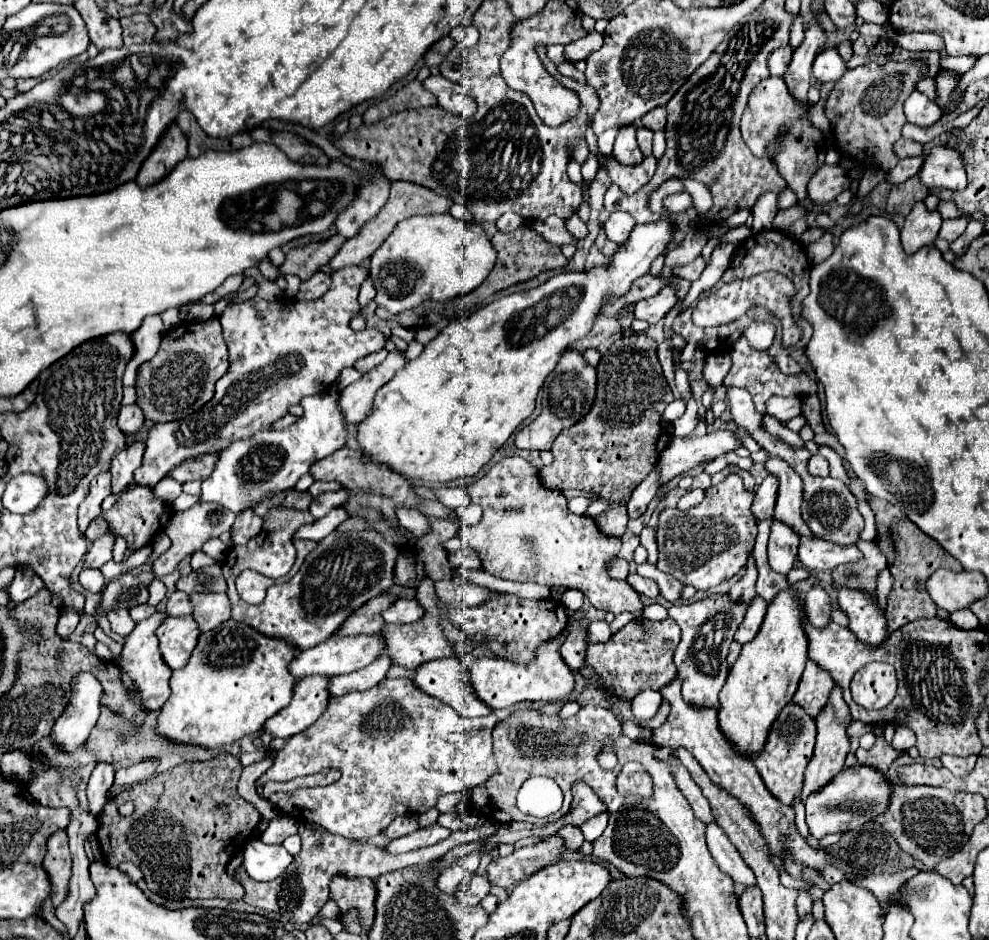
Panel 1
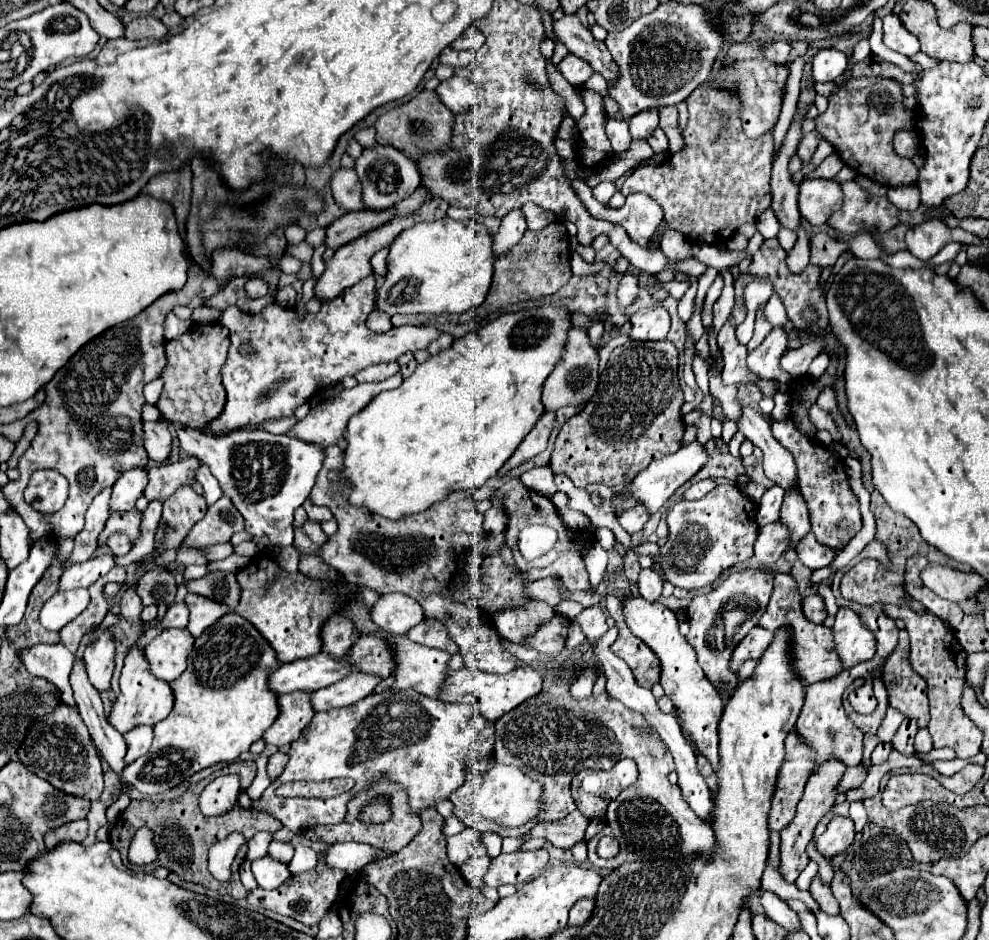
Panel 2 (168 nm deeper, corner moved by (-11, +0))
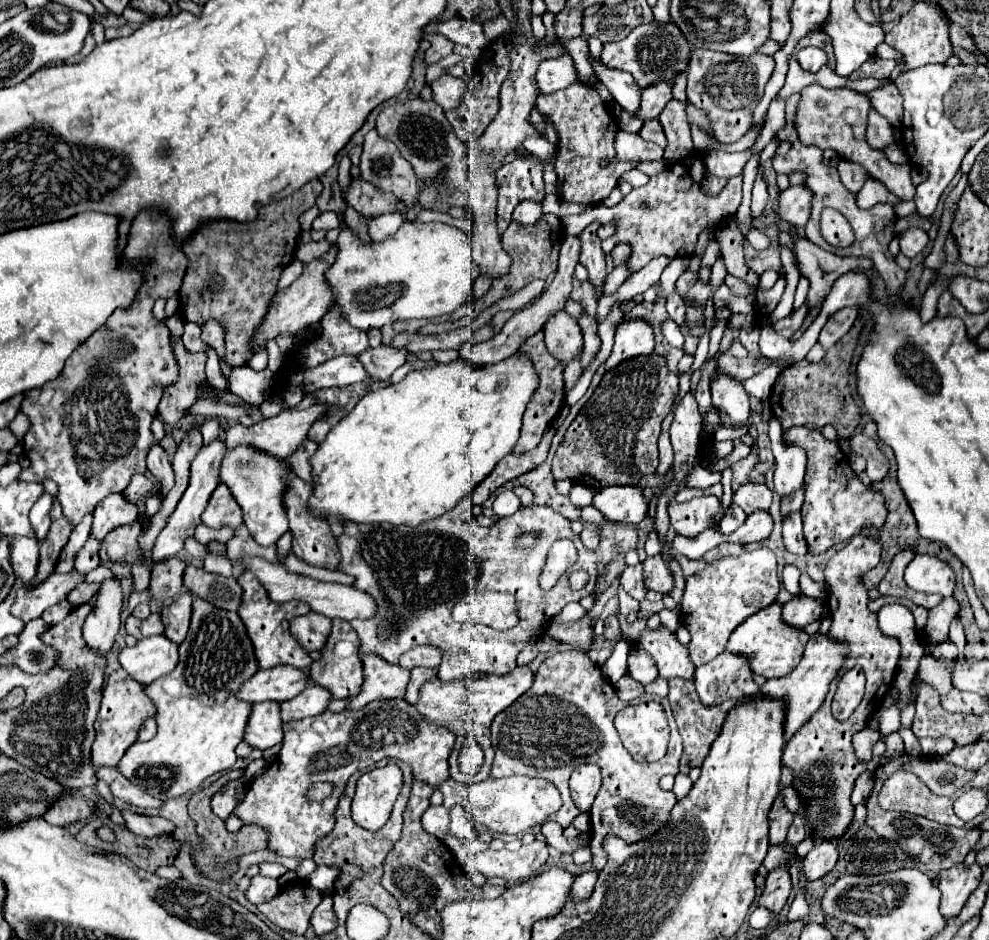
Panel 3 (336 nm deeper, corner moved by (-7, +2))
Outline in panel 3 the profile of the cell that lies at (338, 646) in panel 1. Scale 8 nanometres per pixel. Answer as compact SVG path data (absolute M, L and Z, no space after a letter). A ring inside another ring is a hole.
M276 665L272 669L260 669L240 689L238 697L250 703L258 701L288 701L302 693L310 683L308 671L292 665Z

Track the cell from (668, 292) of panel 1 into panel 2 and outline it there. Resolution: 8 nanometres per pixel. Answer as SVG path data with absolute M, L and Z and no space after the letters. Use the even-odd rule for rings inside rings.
M658 305L650 309L638 309L630 317L632 329L628 333L634 341L662 341L666 339L666 333L670 329L670 315L668 311Z

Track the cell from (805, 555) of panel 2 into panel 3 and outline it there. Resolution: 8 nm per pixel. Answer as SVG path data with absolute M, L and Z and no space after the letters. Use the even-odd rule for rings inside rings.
M794 513L784 519L784 545L794 555L808 555L808 543L802 533L802 517Z

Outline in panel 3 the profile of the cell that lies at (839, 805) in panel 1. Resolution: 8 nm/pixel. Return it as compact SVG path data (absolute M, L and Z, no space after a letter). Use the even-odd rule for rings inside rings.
M824 839L810 849L810 853L802 861L802 867L808 879L814 881L830 873L836 861L838 861L838 839Z

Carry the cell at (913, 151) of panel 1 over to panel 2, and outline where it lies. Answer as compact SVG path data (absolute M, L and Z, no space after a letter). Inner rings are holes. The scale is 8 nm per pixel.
M896 131L892 139L892 147L900 157L914 157L920 151L918 133L916 131Z

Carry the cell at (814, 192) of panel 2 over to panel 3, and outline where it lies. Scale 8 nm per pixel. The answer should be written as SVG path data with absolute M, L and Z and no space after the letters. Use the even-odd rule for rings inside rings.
M806 185L788 187L780 195L778 215L780 215L782 221L802 229L808 223L808 219L810 219L812 201L814 201L814 193Z

